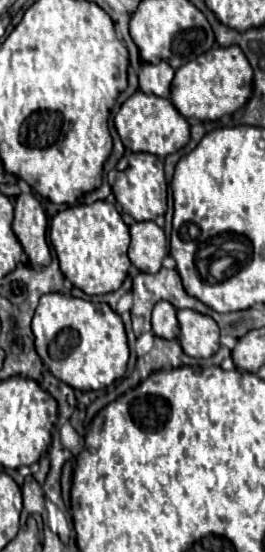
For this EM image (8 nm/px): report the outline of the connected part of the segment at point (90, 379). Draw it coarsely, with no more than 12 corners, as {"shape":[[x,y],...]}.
{"shape":[[44,294],[36,352],[76,390],[122,378],[128,342],[108,304]]}

